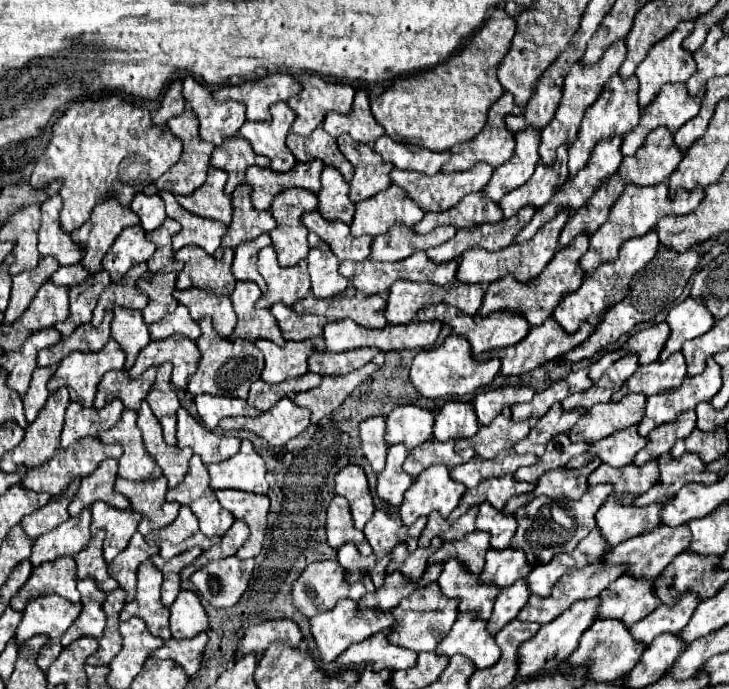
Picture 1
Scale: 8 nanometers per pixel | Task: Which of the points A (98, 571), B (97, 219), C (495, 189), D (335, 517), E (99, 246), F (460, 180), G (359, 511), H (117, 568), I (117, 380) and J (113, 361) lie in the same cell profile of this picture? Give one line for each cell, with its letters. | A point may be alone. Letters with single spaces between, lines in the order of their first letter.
A
B E
C
D
F
G
H
I
J

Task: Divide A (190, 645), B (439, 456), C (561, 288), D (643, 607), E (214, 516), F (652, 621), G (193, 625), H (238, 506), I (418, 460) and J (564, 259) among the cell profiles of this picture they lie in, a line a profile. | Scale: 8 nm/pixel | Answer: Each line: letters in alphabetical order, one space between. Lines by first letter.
A
B I
C J
D
E
F
G
H

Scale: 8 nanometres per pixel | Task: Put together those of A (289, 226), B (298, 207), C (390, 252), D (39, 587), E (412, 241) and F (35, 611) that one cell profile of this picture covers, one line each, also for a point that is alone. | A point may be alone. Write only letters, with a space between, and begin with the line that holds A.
A B
C E
D
F

